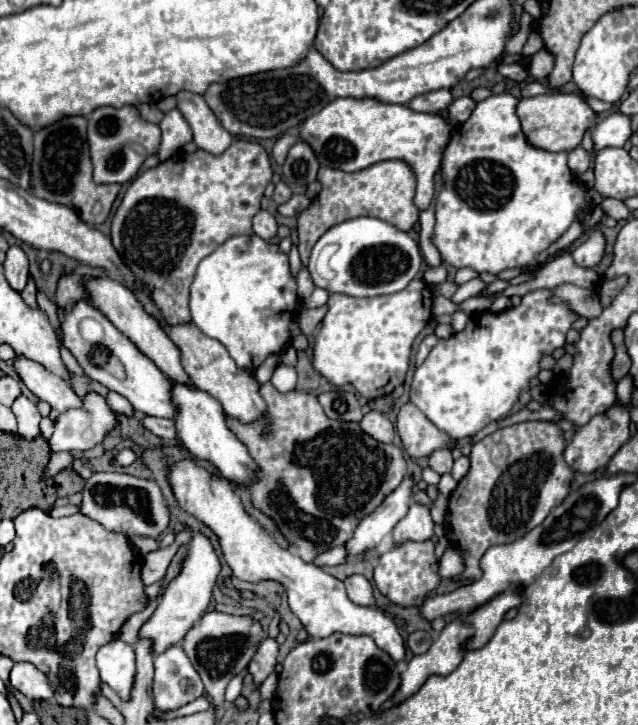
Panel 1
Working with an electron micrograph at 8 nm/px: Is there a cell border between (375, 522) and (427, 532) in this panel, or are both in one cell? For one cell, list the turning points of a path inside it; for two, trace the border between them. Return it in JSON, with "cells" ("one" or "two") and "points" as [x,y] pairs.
{"cells":"two","points":[[390,536],[393,531],[393,528],[395,528],[395,526],[397,526],[397,524],[407,515],[410,505],[413,502]]}

